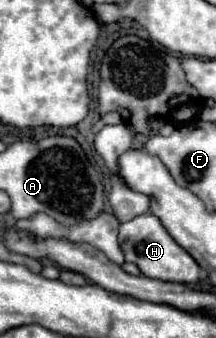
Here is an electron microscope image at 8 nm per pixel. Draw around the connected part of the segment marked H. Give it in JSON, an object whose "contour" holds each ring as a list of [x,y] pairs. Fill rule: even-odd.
{"contour":[[[142,214],[130,222],[124,222],[120,226],[118,240],[126,262],[136,264],[140,272],[148,278],[182,282],[182,284],[192,284],[192,282],[198,282],[200,278],[200,266],[196,264],[196,260],[180,244],[176,244],[176,240],[166,232],[162,222],[154,214]]]}

